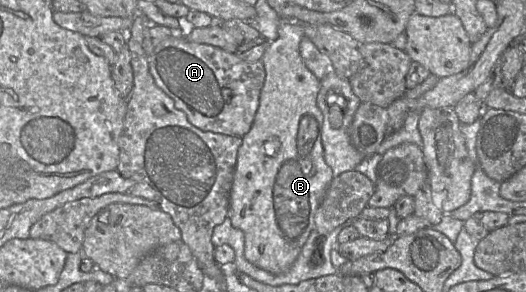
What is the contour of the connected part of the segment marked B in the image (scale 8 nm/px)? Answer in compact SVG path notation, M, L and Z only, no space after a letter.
M281 20L278 38L270 41L261 59L265 68L265 81L252 126L242 137L238 149L227 214L232 226L244 233L245 258L254 266L272 274L287 272L296 261L314 230L314 215L334 178L332 169L325 162L322 145L323 114L317 106L321 82L306 67L300 55L303 36L304 24Z

